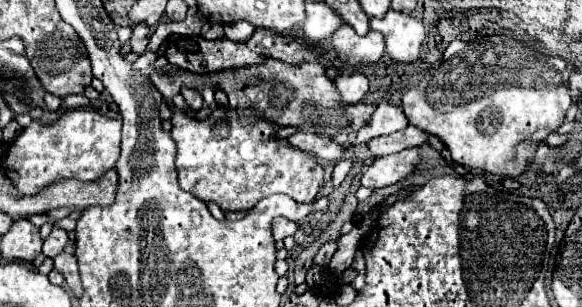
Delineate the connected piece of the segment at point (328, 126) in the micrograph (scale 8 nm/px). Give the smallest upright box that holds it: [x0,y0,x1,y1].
[151,59,375,135]

